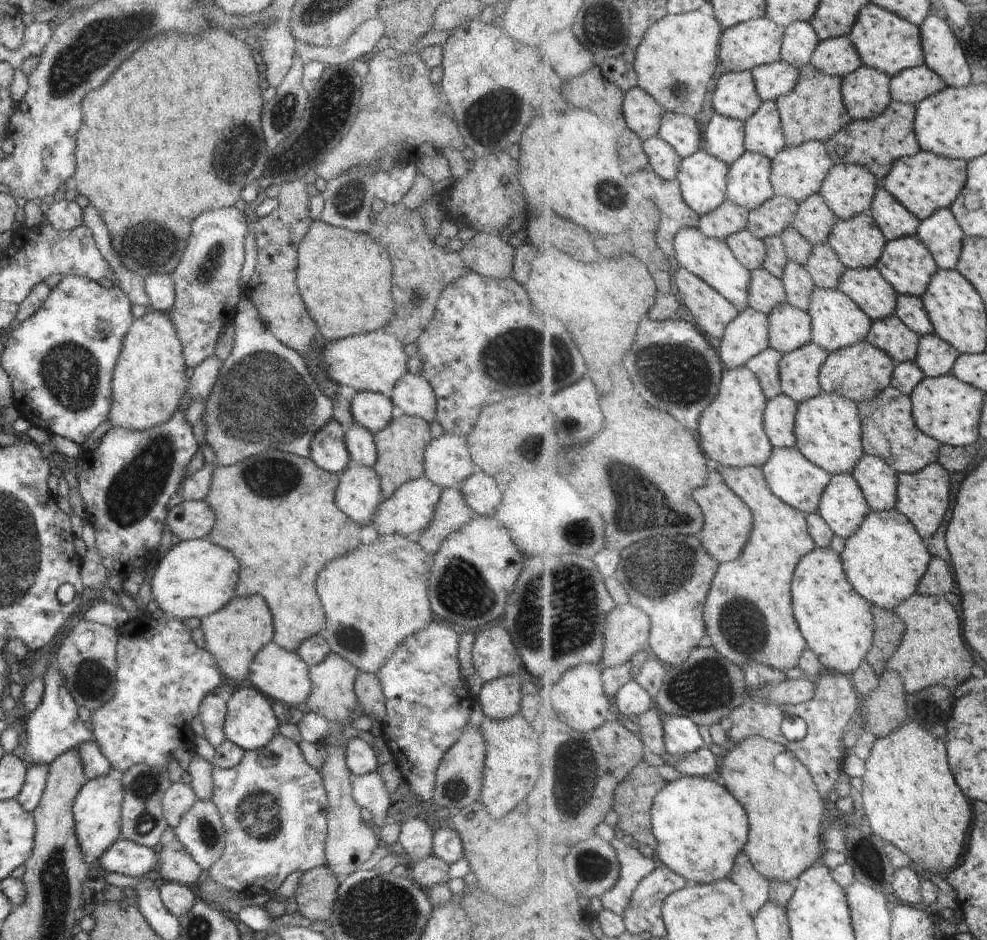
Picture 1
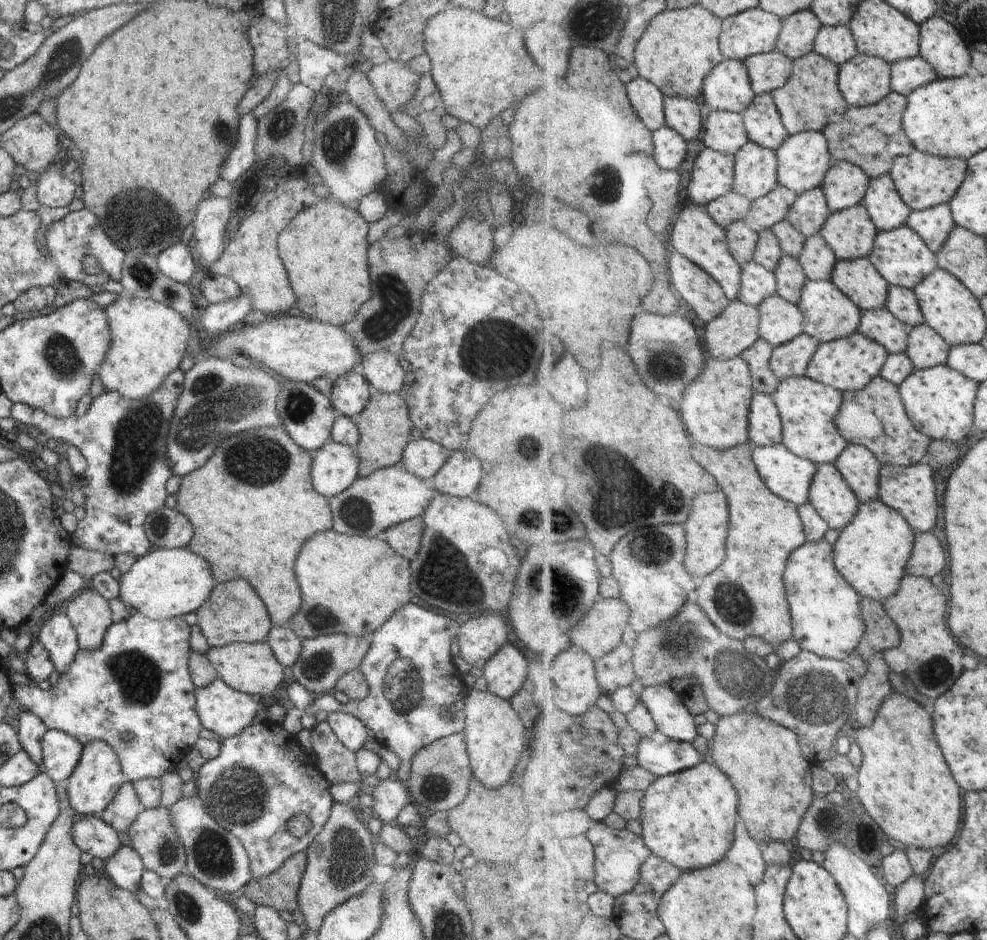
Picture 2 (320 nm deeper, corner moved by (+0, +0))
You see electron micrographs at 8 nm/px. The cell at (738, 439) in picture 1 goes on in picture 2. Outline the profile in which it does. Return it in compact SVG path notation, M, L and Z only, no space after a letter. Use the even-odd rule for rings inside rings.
M711 356L706 366L704 376L688 388L688 400L682 404L688 430L698 442L718 449L751 443L751 407L758 394L751 366L741 357L723 360Z

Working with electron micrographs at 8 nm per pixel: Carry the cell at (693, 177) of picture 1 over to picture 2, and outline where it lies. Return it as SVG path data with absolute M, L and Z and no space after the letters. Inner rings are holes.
M706 148L695 162L689 197L693 202L708 207L713 201L735 191L736 155Z

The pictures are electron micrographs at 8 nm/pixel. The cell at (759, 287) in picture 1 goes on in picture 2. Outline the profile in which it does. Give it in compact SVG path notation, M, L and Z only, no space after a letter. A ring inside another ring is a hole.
M758 262L746 264L743 268L743 289L740 301L745 304L760 307L770 296L778 292L778 282L775 273Z

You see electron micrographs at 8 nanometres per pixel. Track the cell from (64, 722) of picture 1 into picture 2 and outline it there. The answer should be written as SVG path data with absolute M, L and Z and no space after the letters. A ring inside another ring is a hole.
M63 609L48 614L37 629L36 641L48 652L49 660L60 674L71 666L80 650L76 632Z

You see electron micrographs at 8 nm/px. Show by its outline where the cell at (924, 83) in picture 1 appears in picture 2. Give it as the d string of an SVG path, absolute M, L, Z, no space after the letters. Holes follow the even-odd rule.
M922 56L900 60L893 65L893 91L908 98L939 78L939 73Z

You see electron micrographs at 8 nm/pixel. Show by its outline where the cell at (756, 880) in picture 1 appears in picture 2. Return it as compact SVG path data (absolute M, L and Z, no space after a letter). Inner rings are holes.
M744 820L740 822L740 828L738 828L736 848L728 854L728 860L734 864L740 864L752 876L752 884L760 884L766 876L766 860L764 860L762 848L748 832L748 826L744 824Z

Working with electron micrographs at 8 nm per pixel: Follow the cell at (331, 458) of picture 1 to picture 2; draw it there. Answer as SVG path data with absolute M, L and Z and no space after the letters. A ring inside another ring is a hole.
M280 378L279 384L275 408L278 409L278 414L282 418L285 432L293 438L293 442L302 446L307 452L314 452L321 445L331 441L330 432L334 425L333 421L341 415L331 406L329 398L323 396L308 383Z

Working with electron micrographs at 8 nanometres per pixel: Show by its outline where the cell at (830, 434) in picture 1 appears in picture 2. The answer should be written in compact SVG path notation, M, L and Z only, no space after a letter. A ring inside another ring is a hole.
M805 375L785 379L773 396L783 418L784 443L791 452L818 465L836 463L847 452L850 444L840 433L836 420L841 415L845 400L839 389Z

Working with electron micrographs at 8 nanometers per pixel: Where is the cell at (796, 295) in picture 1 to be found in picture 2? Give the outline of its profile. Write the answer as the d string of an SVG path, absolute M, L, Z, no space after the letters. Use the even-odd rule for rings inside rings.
M785 254L775 274L778 282L777 294L799 306L810 280L801 260Z

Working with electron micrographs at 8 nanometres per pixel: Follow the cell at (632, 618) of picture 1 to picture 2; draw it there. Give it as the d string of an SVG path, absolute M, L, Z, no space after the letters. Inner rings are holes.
M600 598L600 604L592 610L592 616L584 620L576 632L572 632L572 644L592 652L592 656L602 658L614 652L630 626L630 606L622 600Z

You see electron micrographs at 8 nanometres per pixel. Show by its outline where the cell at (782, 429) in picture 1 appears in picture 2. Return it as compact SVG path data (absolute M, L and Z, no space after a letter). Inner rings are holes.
M758 393L751 407L751 444L774 447L784 443L784 424L772 395Z

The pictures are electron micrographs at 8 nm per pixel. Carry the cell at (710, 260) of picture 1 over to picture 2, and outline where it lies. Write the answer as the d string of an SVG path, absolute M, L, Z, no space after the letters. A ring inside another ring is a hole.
M692 203L683 208L680 214L680 222L674 226L674 246L686 254L690 260L694 260L723 285L730 301L739 300L740 292L743 289L743 268L740 262L732 255L729 245L727 230L714 220L705 205Z

